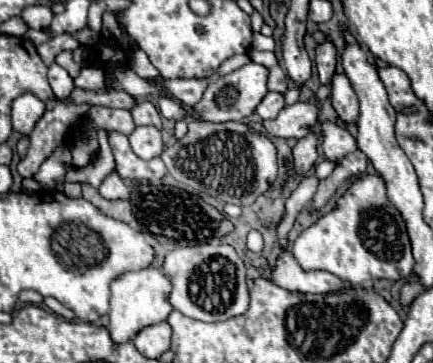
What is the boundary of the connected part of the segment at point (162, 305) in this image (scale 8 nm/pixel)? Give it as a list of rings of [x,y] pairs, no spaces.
[[[156,267],[130,271],[118,277],[110,287],[112,295],[110,295],[110,313],[108,313],[108,333],[112,341],[116,345],[122,345],[126,341],[132,341],[136,333],[140,333],[144,327],[166,321],[166,317],[172,313],[172,305],[168,303],[170,291],[172,291],[170,281]]]

